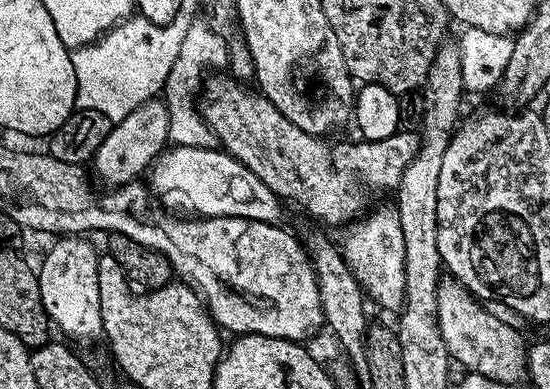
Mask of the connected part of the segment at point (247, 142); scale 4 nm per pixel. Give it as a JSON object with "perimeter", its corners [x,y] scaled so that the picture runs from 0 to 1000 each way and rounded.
{"perimeter":[[[378,190],[358,254],[362,293],[391,344],[396,375],[404,386],[438,424],[445,424],[445,432],[458,437],[475,465],[482,465],[482,476],[511,514],[553,532],[569,560],[582,563],[602,584],[644,566],[662,540],[658,532],[667,522],[667,491],[716,494],[744,414],[751,414],[751,404],[762,391],[765,347],[760,334],[727,332],[698,360],[660,357],[651,362],[653,368],[593,368],[593,355],[540,332],[540,321],[518,303],[478,242],[464,229],[455,234],[453,226],[456,224],[447,211],[435,211],[418,190]]]}

